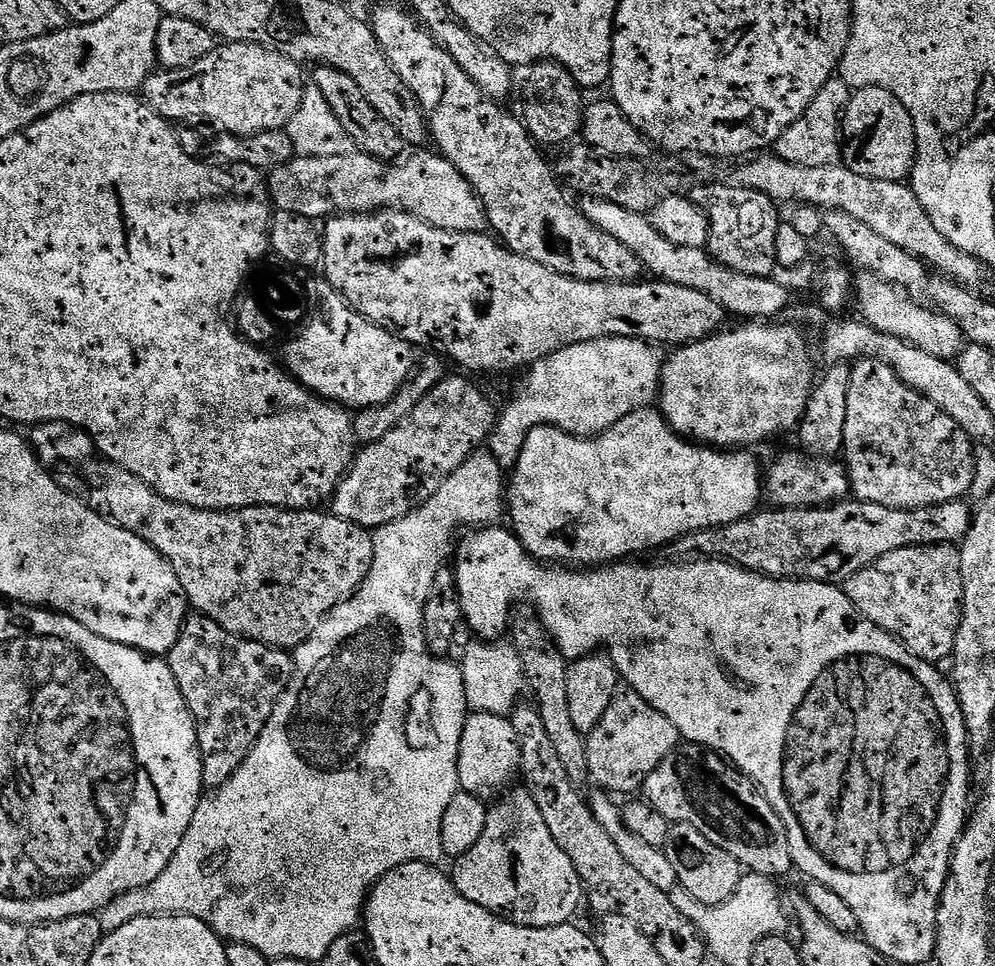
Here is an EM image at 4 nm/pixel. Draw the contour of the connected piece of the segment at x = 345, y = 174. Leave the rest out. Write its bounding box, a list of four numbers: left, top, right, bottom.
[267,150,488,232]

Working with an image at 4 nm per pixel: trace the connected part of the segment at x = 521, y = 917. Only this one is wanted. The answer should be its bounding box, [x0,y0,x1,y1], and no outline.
[450,787,584,928]

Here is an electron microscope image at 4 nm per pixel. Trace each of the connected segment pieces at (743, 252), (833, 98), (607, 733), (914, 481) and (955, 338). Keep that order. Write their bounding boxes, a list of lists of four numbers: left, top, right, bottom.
[[688,183,782,276],[774,78,853,166],[587,690,681,793],[842,358,974,508],[854,274,966,361]]

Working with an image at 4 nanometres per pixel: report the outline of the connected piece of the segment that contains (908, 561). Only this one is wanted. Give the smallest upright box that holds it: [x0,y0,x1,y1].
[843,544,962,665]

